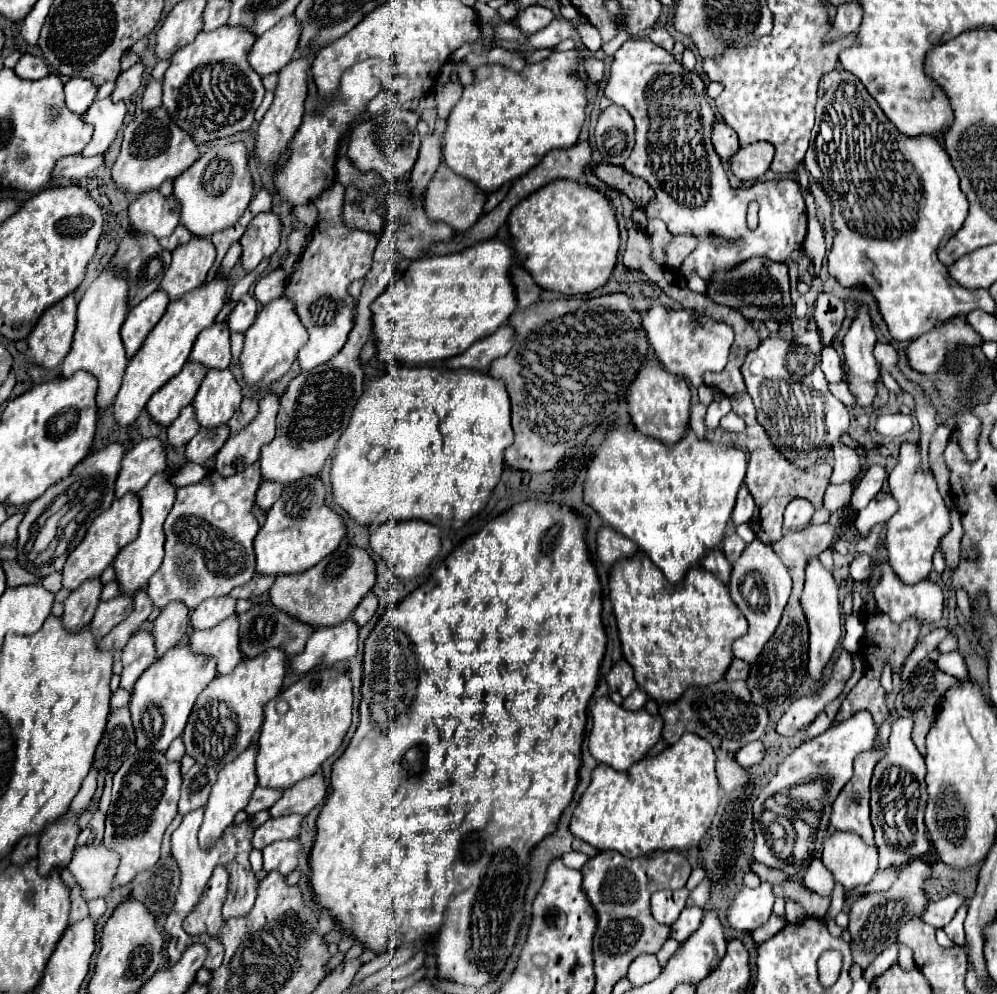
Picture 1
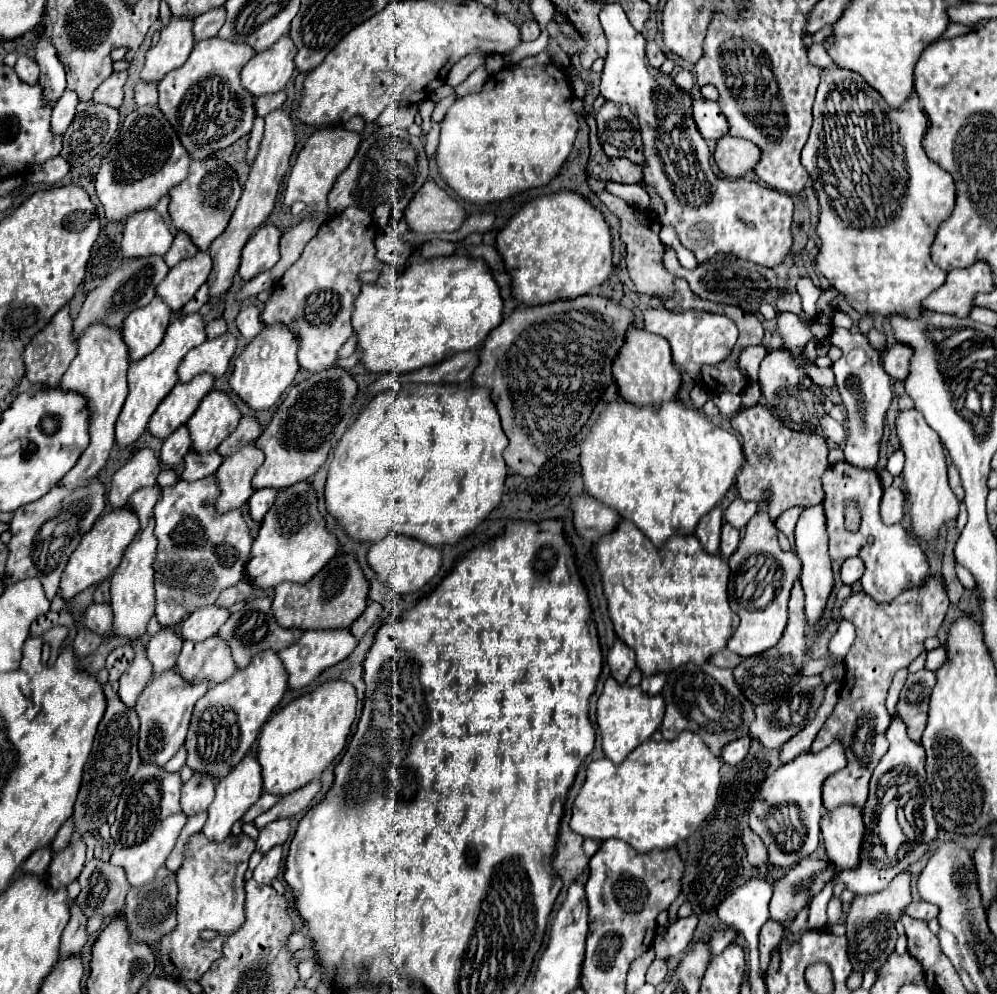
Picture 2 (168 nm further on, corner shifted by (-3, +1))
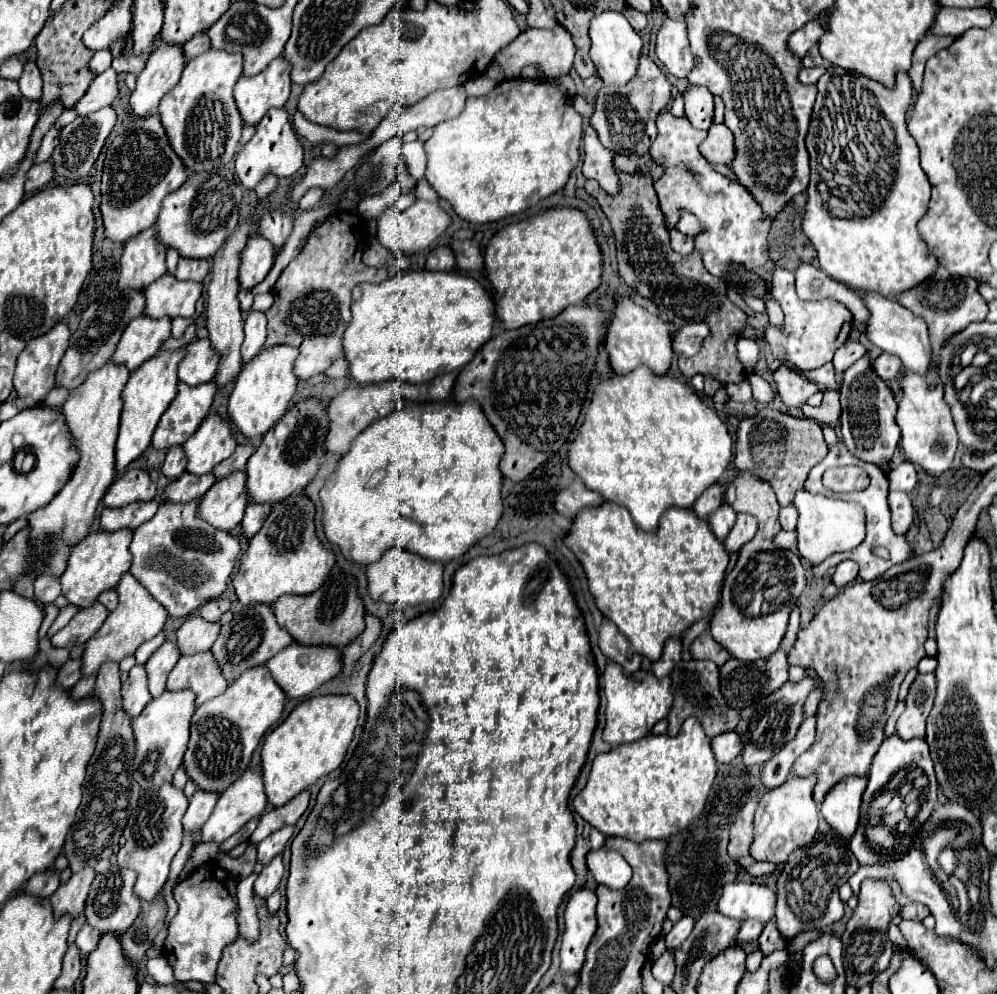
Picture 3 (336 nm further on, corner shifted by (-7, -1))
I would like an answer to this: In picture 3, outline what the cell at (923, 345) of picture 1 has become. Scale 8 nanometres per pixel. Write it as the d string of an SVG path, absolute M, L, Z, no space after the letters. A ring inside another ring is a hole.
M881 353L881 355L873 361L871 369L873 369L883 381L889 381L889 379L895 379L895 377L899 375L901 363L899 363L899 359L895 359L895 355Z

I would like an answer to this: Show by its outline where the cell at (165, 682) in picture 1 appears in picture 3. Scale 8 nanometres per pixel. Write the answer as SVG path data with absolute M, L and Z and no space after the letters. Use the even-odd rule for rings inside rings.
M165 691L161 697L153 699L137 719L133 719L133 733L135 733L133 777L143 789L155 791L155 787L171 783L173 773L183 763L183 753L187 751L189 723L193 713L195 713L193 691Z

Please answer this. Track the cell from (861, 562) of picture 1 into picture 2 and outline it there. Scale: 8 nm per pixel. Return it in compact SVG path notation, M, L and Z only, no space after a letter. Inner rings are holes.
M857 557L845 559L845 563L841 567L841 581L847 585L853 585L859 581L861 575L863 575L863 561L859 561Z

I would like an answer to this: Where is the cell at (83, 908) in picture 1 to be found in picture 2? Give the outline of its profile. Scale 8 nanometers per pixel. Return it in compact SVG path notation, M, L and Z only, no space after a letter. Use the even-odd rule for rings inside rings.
M73 901L71 903L71 919L61 937L61 949L59 949L61 957L75 955L83 949L83 945L87 943L85 925L87 925L87 917L83 917L83 913L79 913L79 905L75 905L75 901Z

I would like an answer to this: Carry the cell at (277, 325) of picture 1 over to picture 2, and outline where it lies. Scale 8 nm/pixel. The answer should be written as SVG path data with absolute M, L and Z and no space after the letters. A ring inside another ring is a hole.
M265 325L263 331L247 343L245 351L235 359L235 369L231 377L233 391L251 407L251 409L269 409L281 397L281 393L293 383L295 373L299 369L297 363L299 337L287 329L287 325Z

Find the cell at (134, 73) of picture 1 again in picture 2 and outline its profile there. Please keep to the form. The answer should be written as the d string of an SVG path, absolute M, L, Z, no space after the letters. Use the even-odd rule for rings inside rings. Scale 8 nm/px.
M127 71L113 73L109 79L103 81L103 85L93 93L95 103L105 103L111 107L121 107L123 103L123 85L127 81Z

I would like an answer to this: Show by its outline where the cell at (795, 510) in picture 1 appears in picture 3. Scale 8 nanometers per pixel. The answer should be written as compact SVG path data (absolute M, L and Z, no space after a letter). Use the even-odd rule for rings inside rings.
M793 505L781 507L779 521L781 521L781 529L783 531L795 531L795 525L797 525L797 511L795 511L795 507Z

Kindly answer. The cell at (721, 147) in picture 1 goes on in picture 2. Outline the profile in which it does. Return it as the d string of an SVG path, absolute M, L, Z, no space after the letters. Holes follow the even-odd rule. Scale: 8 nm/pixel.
M695 99L693 117L699 127L699 133L711 143L715 143L719 137L723 137L723 133L727 133L727 119L723 117L723 113L715 101Z

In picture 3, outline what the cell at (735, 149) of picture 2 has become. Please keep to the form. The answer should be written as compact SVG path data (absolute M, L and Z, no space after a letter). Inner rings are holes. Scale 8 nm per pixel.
M711 125L705 141L701 143L701 155L709 163L729 165L735 157L735 145L733 145L731 131L725 125Z

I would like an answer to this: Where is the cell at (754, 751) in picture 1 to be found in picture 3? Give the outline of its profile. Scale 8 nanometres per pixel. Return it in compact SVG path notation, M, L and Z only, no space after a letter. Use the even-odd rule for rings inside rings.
M735 731L715 735L715 739L711 739L711 747L719 763L731 763L743 751L743 743Z

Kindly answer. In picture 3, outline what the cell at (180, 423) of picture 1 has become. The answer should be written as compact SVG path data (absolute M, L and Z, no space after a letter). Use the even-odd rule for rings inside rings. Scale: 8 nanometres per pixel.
M177 445L177 447L171 447L167 451L167 457L165 457L165 463L163 463L163 475L169 479L169 481L175 481L179 479L179 475L185 471L185 465L187 465L187 459L185 459L185 453L183 449Z

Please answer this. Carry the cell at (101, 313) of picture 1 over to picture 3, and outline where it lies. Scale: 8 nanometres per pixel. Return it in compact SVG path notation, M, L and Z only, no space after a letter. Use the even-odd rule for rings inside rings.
M111 361L105 367L93 371L83 385L71 391L71 397L65 401L63 415L65 415L67 429L73 437L73 445L79 453L79 461L73 467L69 481L53 497L53 501L47 507L29 515L29 535L31 535L29 541L33 543L31 547L35 547L35 557L41 563L37 563L35 571L23 573L13 583L15 593L35 599L33 583L47 563L47 557L49 557L47 545L51 543L51 539L63 539L65 543L69 543L69 547L75 547L83 537L89 535L89 529L95 521L97 505L101 497L105 495L107 487L113 483L113 475L115 475L115 441L117 441L117 429L119 429L119 415L123 407L121 391L127 379L129 379L129 371Z

